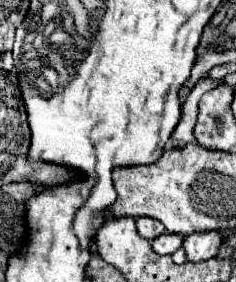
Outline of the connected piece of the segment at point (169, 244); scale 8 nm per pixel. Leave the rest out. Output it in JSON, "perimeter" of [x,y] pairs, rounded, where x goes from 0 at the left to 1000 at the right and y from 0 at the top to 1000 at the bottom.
{"perimeter":[[[678,830],[644,851],[644,879],[661,901],[737,901],[771,872],[771,837],[763,830]]]}

